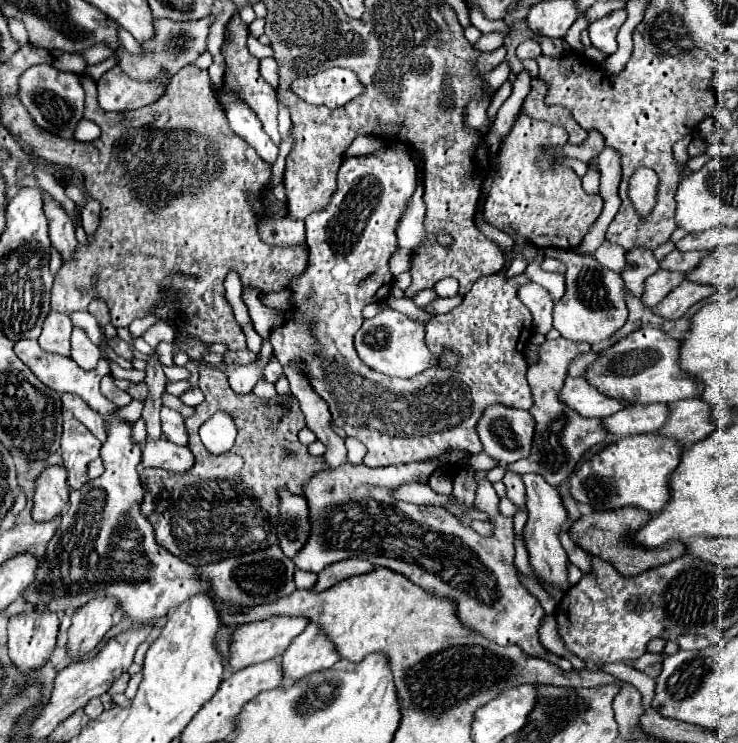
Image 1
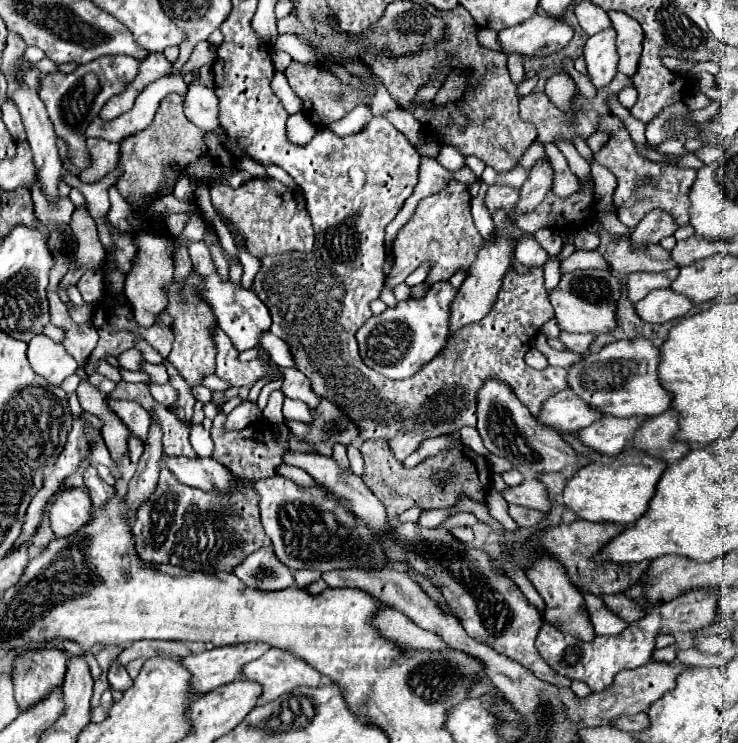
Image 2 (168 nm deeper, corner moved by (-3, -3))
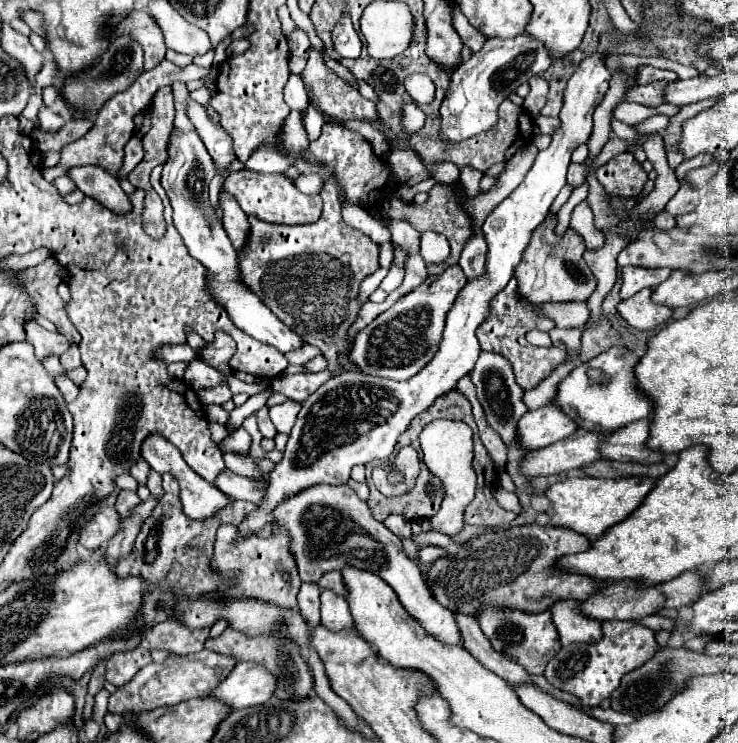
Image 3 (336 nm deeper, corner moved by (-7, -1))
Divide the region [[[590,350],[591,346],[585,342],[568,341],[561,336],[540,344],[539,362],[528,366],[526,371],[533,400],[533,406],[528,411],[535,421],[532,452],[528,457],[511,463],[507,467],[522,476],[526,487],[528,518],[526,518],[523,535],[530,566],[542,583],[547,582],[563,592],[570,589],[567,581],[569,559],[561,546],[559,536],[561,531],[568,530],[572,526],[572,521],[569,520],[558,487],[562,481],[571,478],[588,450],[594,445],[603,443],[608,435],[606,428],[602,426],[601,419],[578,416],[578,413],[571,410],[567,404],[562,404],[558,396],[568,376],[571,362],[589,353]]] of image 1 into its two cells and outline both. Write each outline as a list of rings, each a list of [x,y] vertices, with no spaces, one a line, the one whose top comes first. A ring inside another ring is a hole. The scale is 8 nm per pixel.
[[[561,336],[540,344],[539,362],[528,366],[526,371],[533,400],[533,406],[528,411],[535,421],[532,452],[528,457],[509,464],[509,470],[521,476],[524,473],[539,473],[547,483],[558,488],[562,481],[570,479],[575,473],[588,450],[606,440],[608,432],[602,426],[601,419],[578,416],[567,404],[562,404],[558,396],[568,376],[571,362],[590,350],[591,346],[585,342],[568,341]]]
[[[524,473],[523,484],[526,487],[526,508],[528,518],[523,530],[524,544],[529,554],[528,561],[533,568],[536,577],[543,583],[560,588],[563,592],[570,589],[567,581],[567,565],[569,559],[566,551],[561,546],[559,536],[561,531],[568,530],[572,526],[567,509],[563,505],[558,488],[547,483],[539,473]]]

